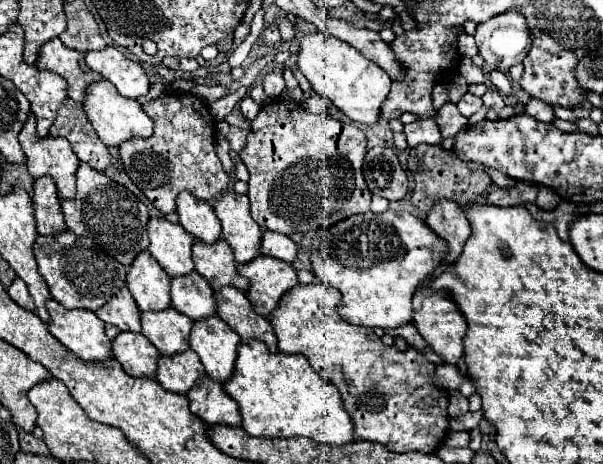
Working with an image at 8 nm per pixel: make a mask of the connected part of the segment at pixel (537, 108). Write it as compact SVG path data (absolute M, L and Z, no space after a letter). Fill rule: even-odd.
M530 99L528 105L526 105L526 113L532 115L534 119L538 121L544 121L544 123L554 123L554 109L550 105L546 105L544 101L538 101L538 99Z

